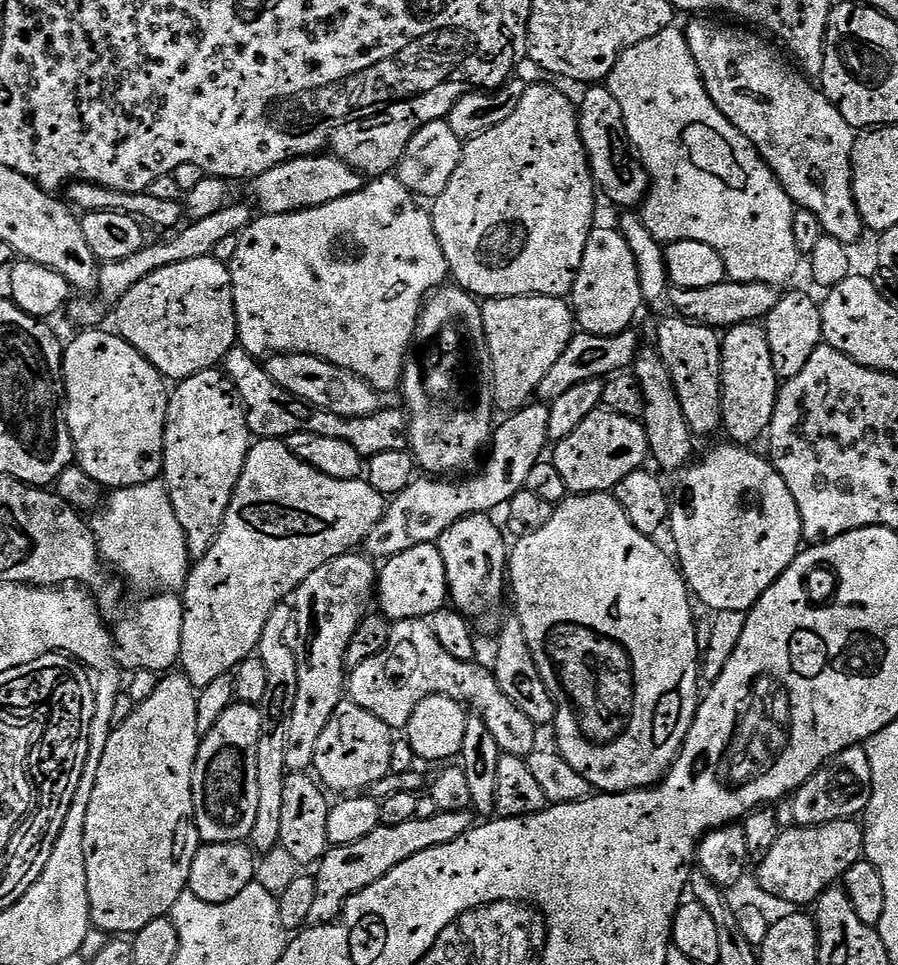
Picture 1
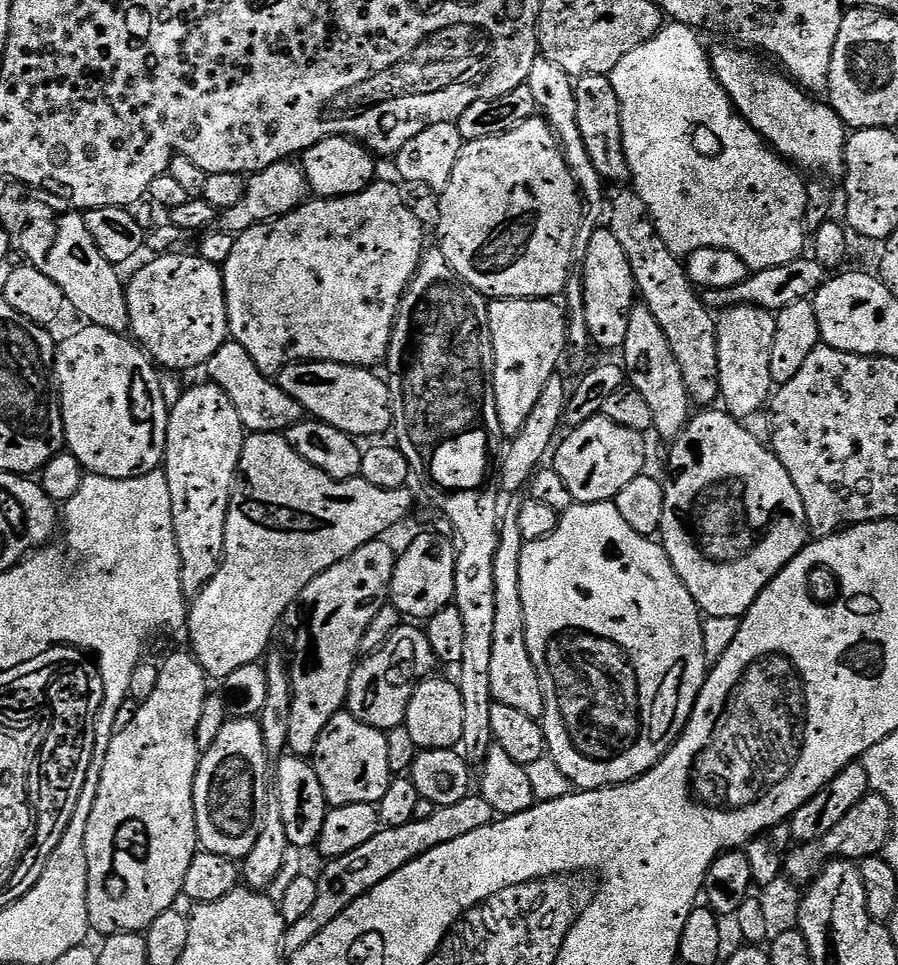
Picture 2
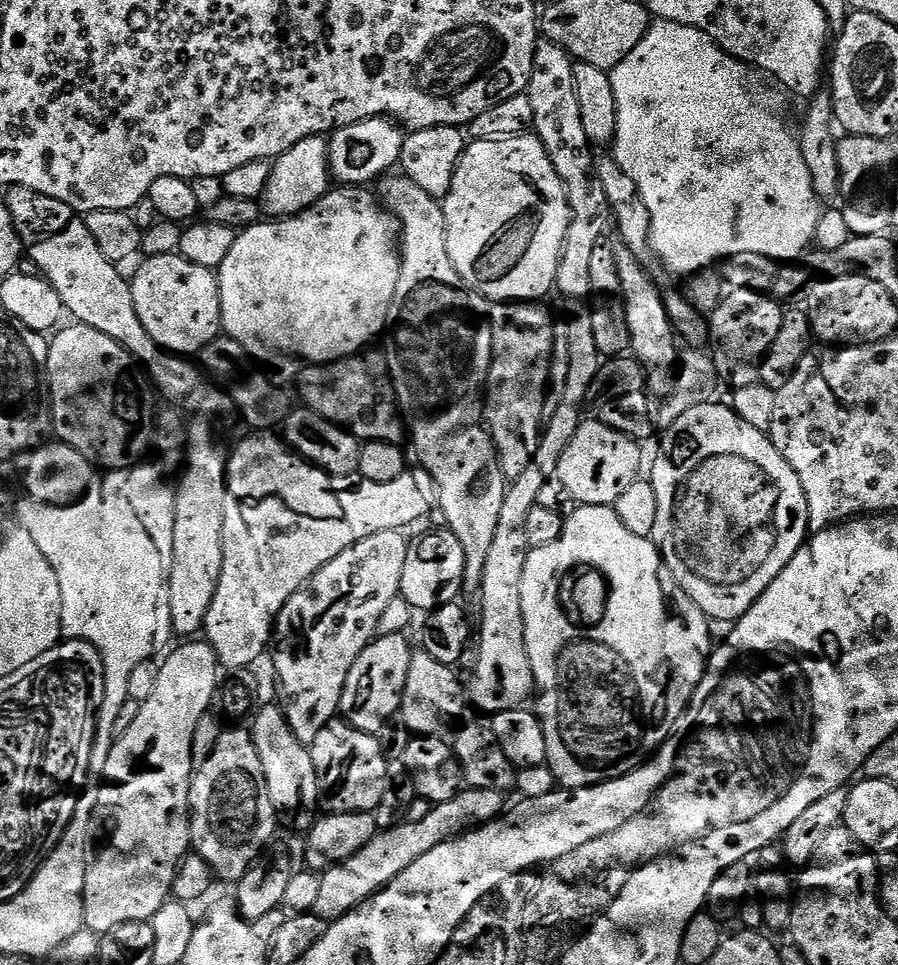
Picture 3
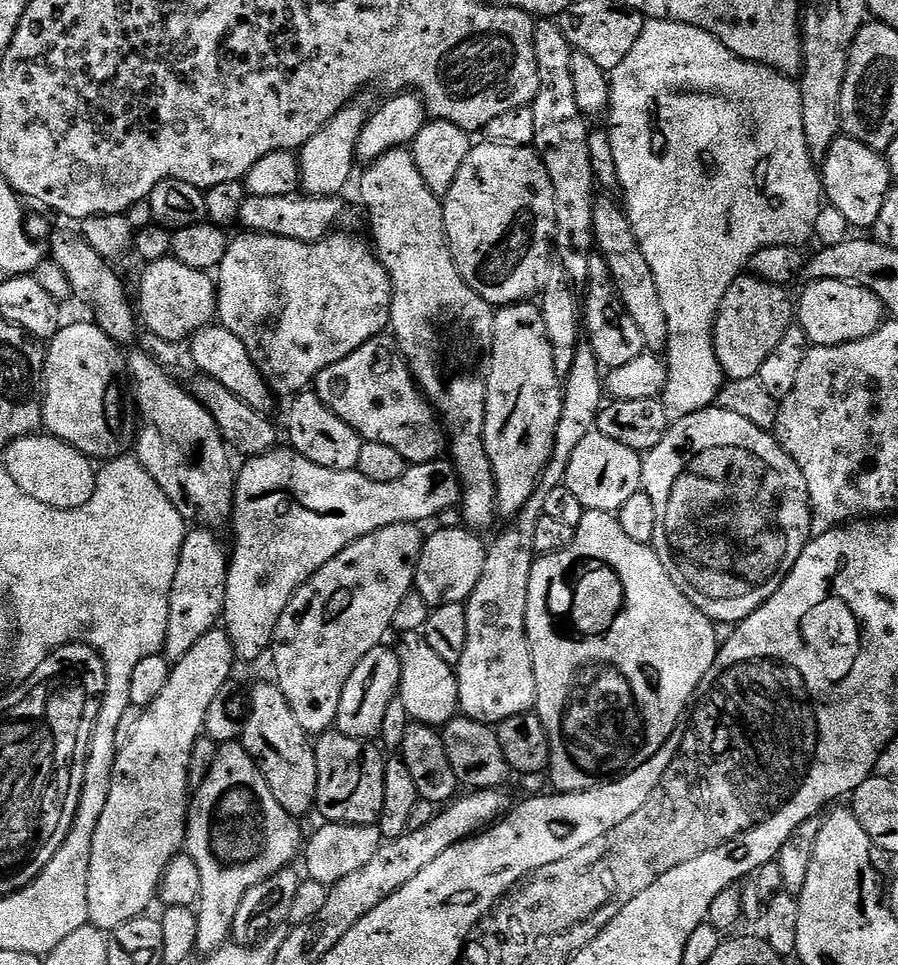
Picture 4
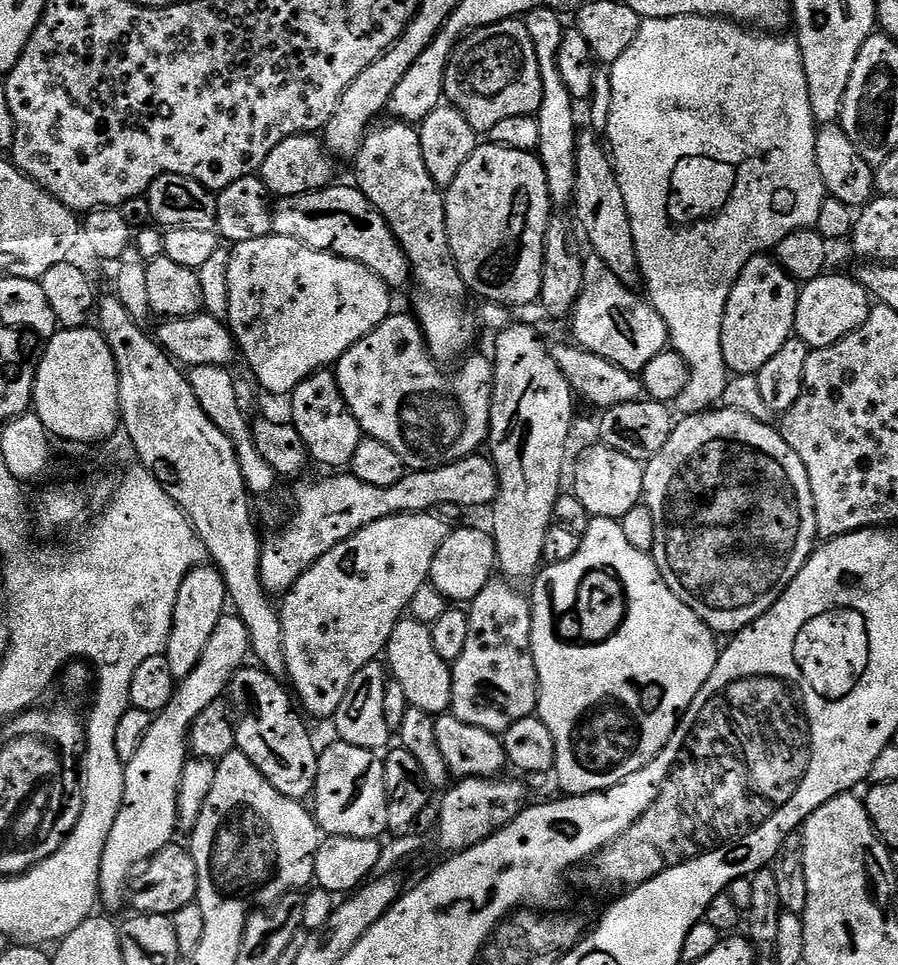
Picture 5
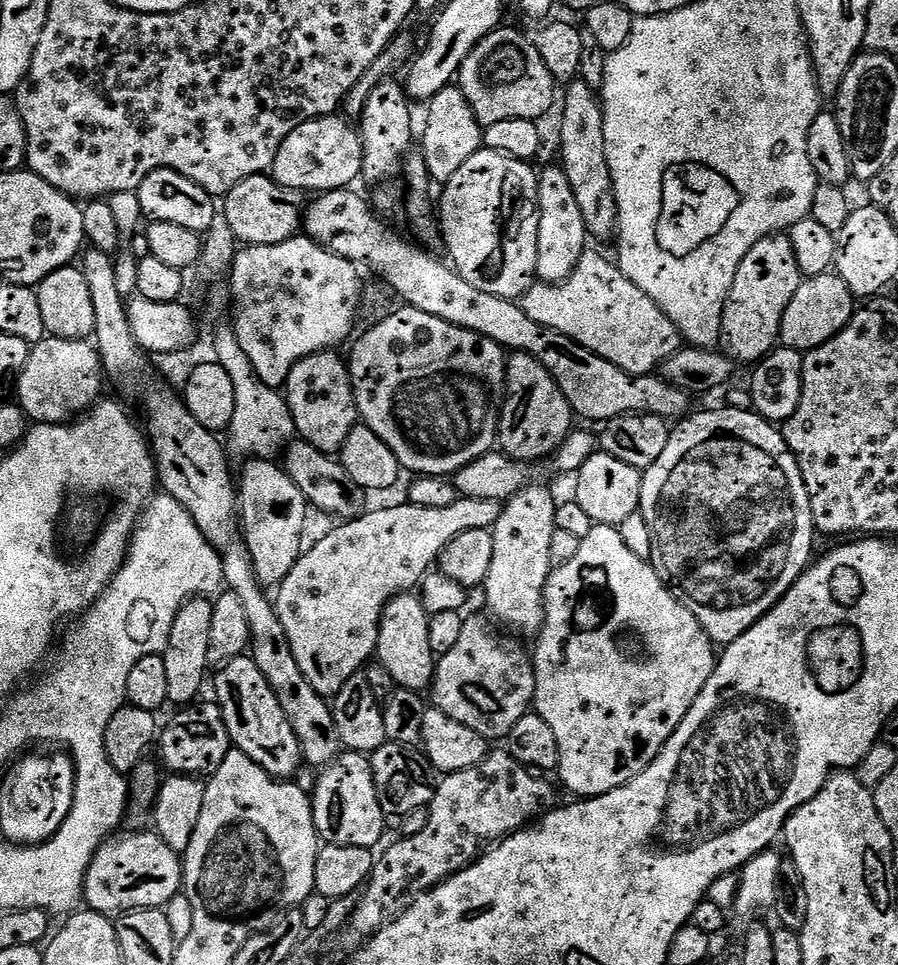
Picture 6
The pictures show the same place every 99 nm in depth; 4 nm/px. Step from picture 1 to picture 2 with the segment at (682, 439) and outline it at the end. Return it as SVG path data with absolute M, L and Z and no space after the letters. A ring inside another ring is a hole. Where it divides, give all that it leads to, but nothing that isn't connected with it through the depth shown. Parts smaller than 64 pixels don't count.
M644 303L633 304L628 317L630 327L626 330L626 342L622 349L622 355L624 355L622 367L626 373L627 383L634 390L638 390L638 394L642 394L642 399L650 405L650 418L655 435L660 435L665 442L671 442L682 434L682 430L690 419L690 411L688 412L690 401L686 382L682 382L682 370L678 370L678 361L674 358L674 350L670 350L670 342L666 338L666 334L662 334L662 326L658 326L654 314L650 314L650 310Z

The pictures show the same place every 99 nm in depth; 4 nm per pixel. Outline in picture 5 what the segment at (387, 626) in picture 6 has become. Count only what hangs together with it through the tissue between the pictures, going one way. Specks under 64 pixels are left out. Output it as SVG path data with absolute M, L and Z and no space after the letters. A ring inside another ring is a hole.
M411 618L399 620L388 639L387 656L387 667L402 685L411 707L433 714L444 714L451 709L452 669L449 661L438 658L438 650L434 650L434 638L429 625Z

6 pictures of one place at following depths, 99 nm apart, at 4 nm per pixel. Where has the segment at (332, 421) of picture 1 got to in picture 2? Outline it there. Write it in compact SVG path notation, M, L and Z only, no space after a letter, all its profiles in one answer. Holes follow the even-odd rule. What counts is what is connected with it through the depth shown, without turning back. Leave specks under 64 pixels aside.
M229 342L220 347L213 354L206 365L207 379L217 384L222 390L226 390L226 398L234 402L234 410L238 410L238 418L242 418L245 429L253 432L279 432L287 433L290 426L297 424L299 420L305 419L304 407L286 390L282 390L275 379L269 378L254 366L254 358L242 350L235 342Z

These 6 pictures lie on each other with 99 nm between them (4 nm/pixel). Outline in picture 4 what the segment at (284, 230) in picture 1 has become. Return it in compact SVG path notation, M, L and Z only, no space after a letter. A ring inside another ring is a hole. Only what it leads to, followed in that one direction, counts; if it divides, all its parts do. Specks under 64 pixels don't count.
M257 232L240 234L244 236L238 237L237 240L235 237L229 243L226 254L220 263L218 269L219 323L223 324L226 330L230 330L230 334L239 338L242 346L246 346L246 354L250 354L250 358L254 358L254 366L258 366L262 378L266 378L266 382L271 386L277 397L291 398L305 391L315 381L317 374L326 370L326 366L354 354L354 350L358 350L358 346L370 342L370 338L381 335L389 327L392 318L392 279L388 277L388 272L380 263L367 239L364 239L365 241L359 240L356 236L347 236L346 233L339 232L329 234L323 240L315 240L312 244L294 238L263 236Z

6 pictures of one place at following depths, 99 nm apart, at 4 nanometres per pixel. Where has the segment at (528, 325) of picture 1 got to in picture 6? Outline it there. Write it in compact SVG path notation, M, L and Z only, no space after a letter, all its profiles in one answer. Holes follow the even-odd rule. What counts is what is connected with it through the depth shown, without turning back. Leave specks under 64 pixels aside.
M517 352L508 361L508 391L504 397L504 407L500 413L500 430L498 444L508 455L521 462L533 462L543 456L551 457L556 449L563 444L568 433L573 431L574 413L568 405L568 398L556 385L556 379L532 356ZM536 482L529 483L506 501L498 522L490 529L494 538L494 562L490 562L490 574L482 585L482 593L488 599L487 611L532 637L544 626L544 587L554 567L552 543L557 503L550 489L539 488Z

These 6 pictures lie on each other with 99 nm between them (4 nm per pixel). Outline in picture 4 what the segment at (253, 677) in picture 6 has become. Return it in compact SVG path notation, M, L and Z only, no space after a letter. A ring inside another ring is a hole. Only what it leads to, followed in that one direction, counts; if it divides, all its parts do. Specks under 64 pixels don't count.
M269 682L253 686L252 696L250 692L250 711L242 729L242 743L244 749L256 761L256 765L260 767L261 774L266 778L274 798L278 798L278 806L282 806L282 810L297 818L304 818L308 811L310 813L313 811L318 786L316 749L310 739L310 733L302 730L302 726L298 726L298 718L294 718L294 710L290 710L290 702L286 702L279 684Z

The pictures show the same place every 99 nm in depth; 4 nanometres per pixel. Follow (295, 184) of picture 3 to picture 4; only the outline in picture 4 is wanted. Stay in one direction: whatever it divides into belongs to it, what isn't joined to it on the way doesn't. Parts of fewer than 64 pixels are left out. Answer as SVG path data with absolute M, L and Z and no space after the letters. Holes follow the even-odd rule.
M361 102L347 104L310 142L299 149L298 159L300 161L300 188L310 196L335 196L341 195L340 191L348 184L352 176L352 167L358 164L356 158L356 147L358 146L358 134L362 134L362 126L366 126L370 115L370 108Z

